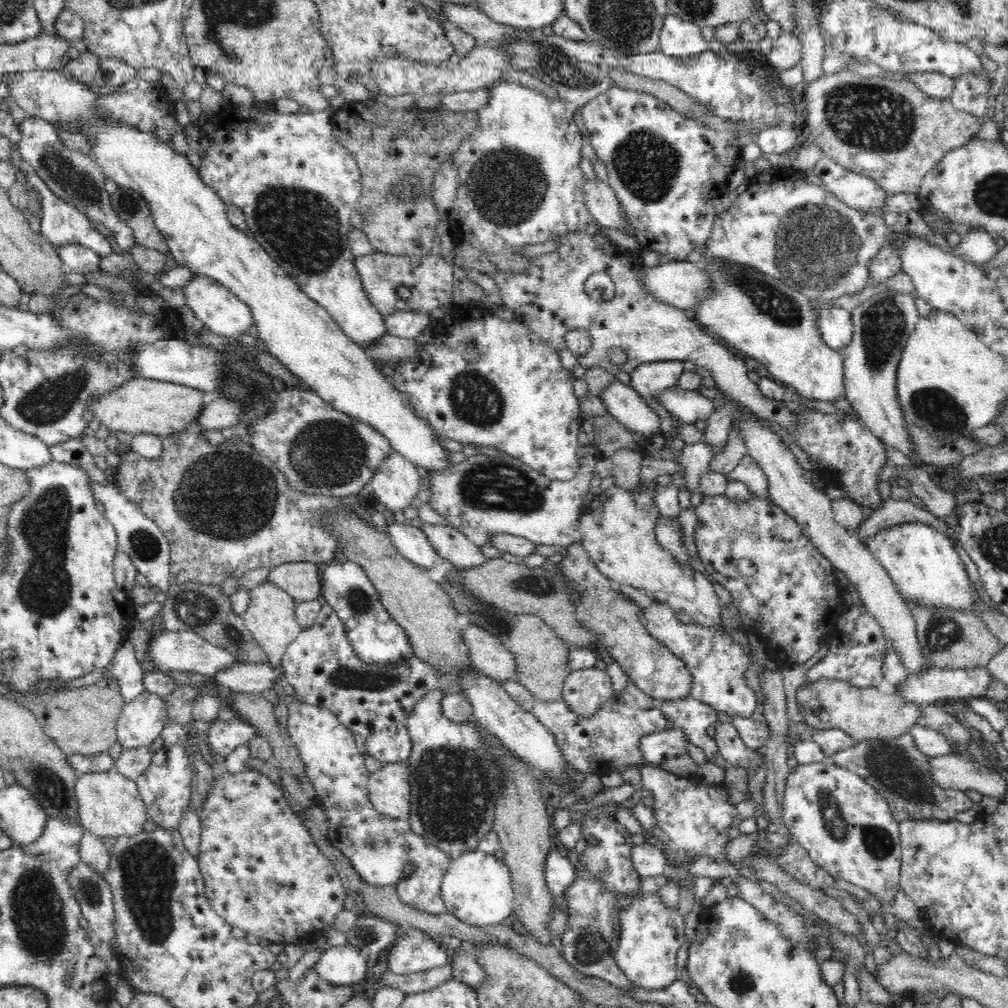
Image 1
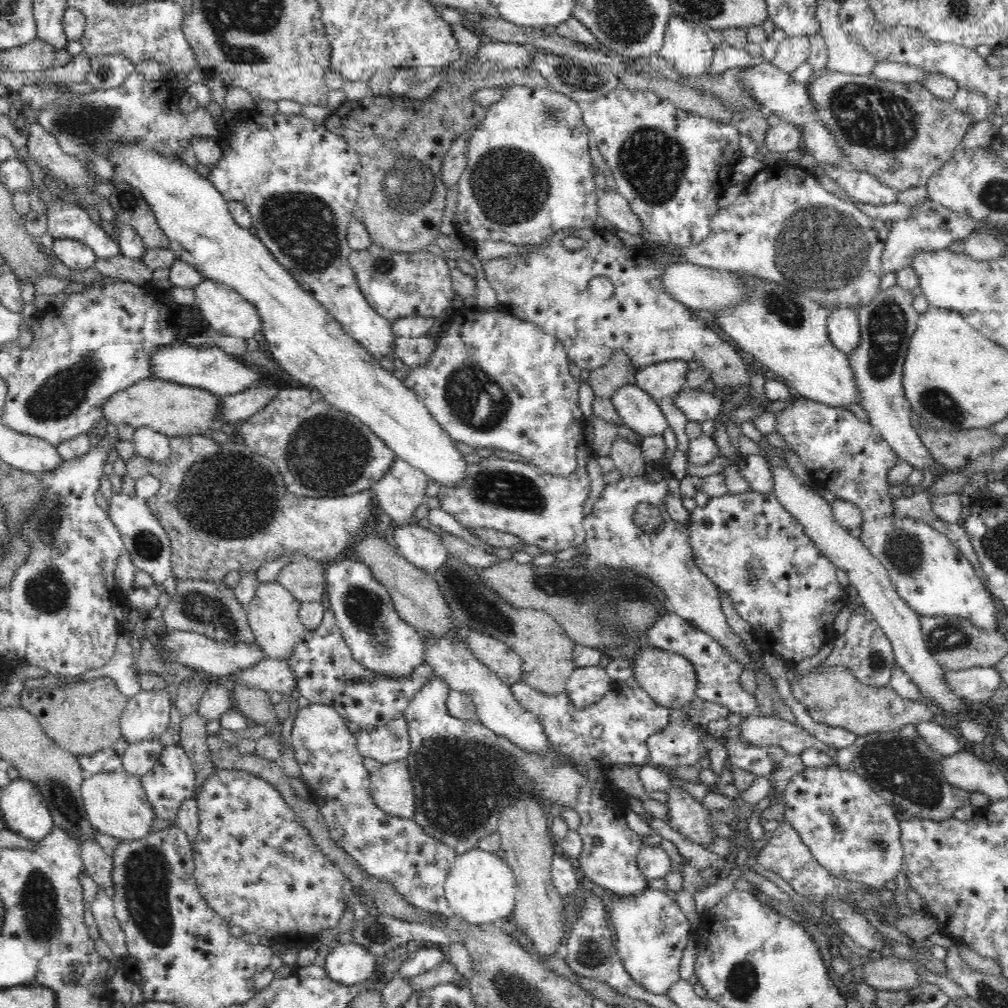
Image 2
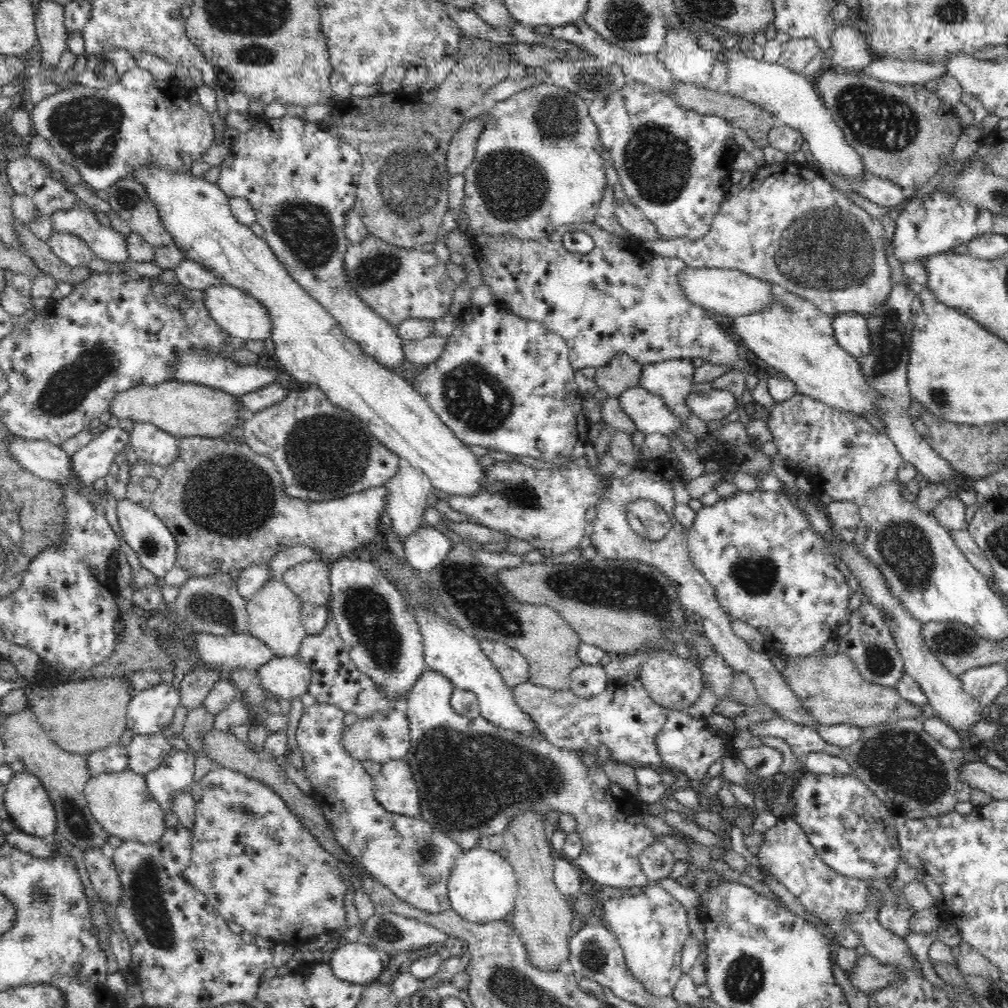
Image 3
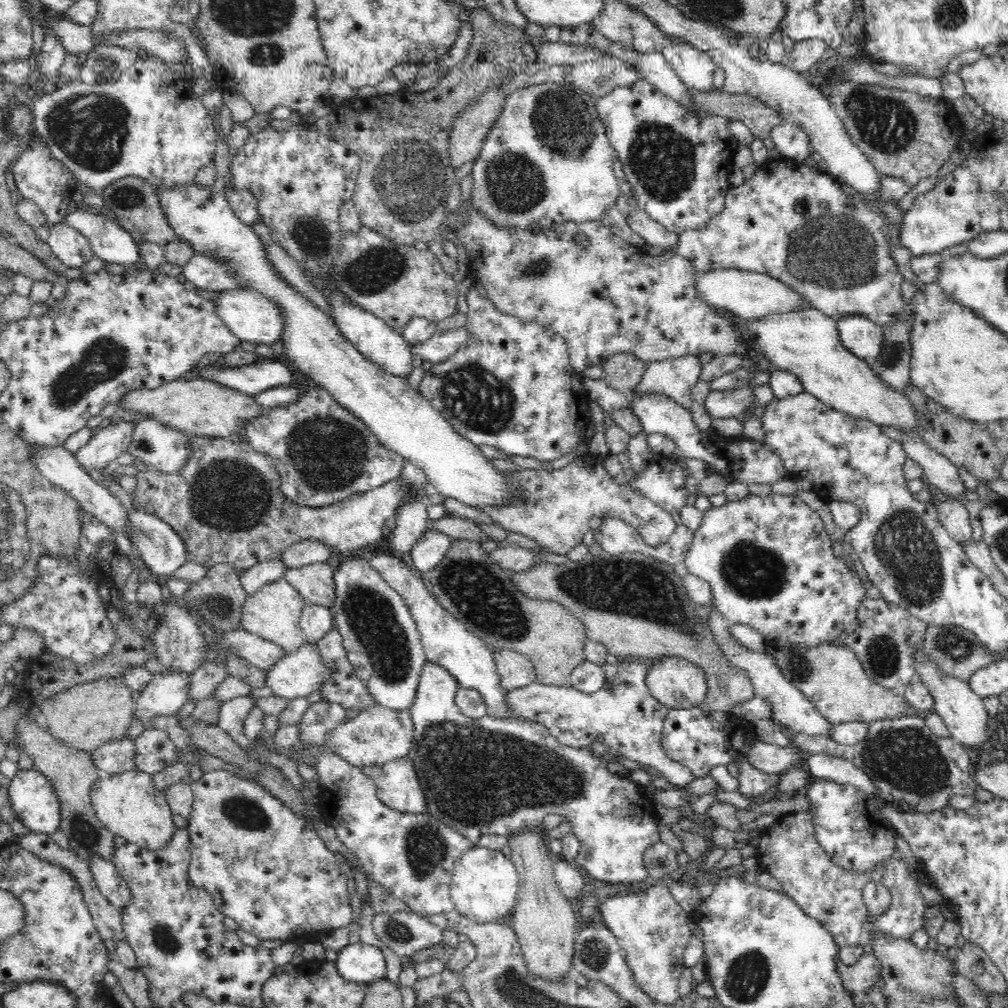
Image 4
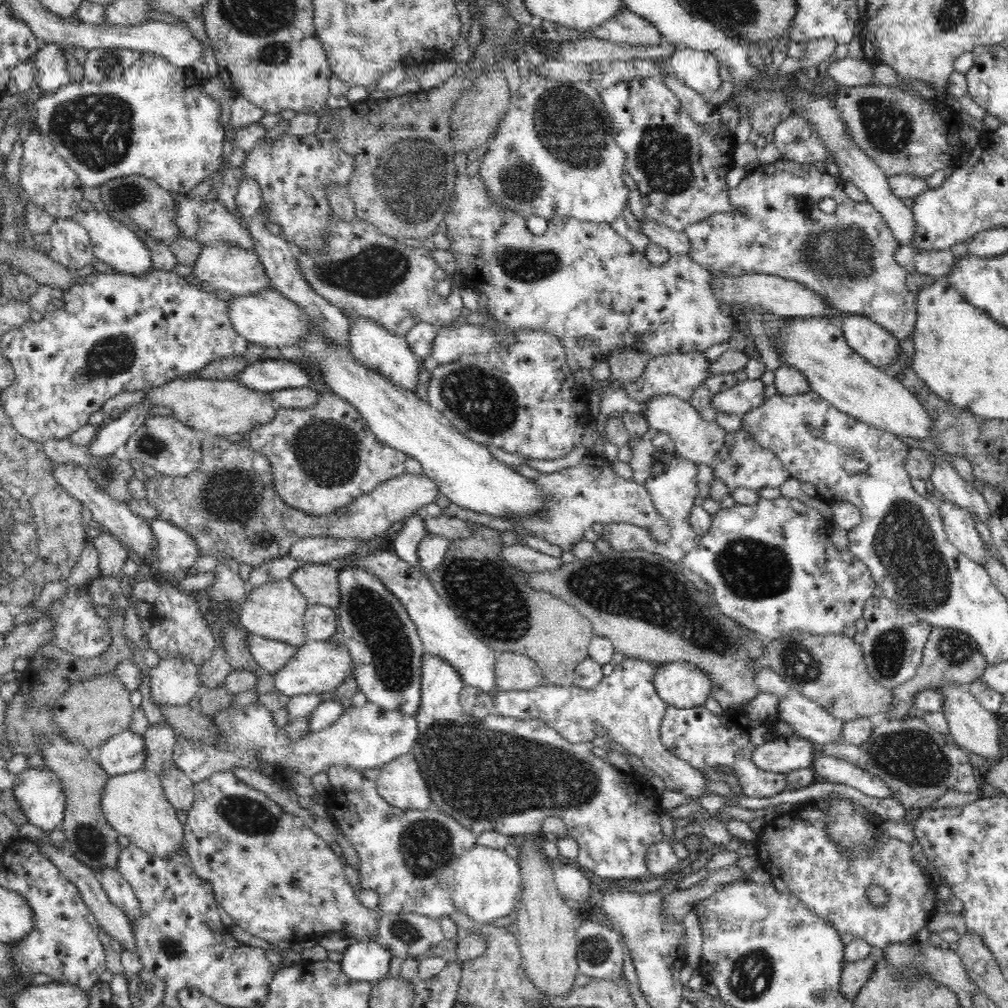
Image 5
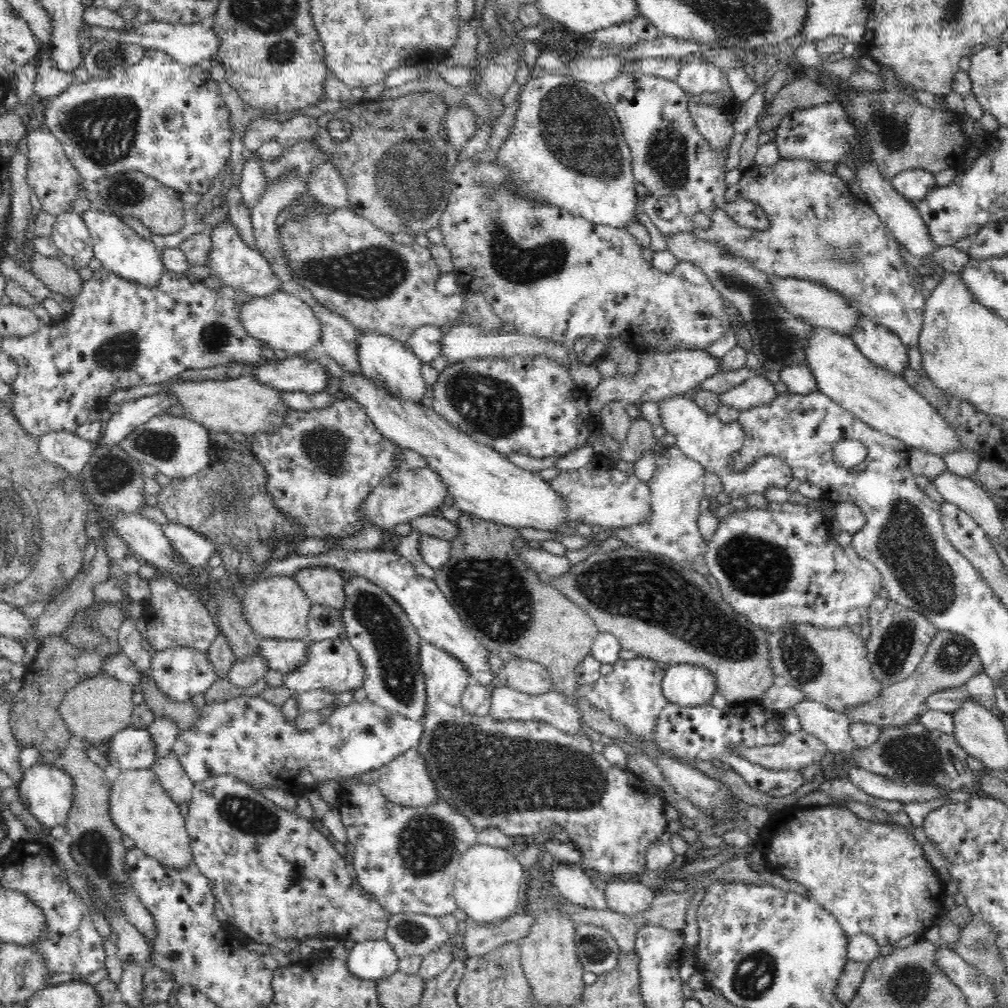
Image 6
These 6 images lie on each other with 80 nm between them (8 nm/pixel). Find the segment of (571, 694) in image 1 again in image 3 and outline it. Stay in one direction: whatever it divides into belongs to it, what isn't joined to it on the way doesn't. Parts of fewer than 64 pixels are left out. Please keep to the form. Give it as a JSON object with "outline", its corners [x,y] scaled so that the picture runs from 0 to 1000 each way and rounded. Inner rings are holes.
{"outline":[[[595,658],[577,659],[571,662],[564,672],[564,684],[577,693],[591,691],[606,682],[601,665]]]}

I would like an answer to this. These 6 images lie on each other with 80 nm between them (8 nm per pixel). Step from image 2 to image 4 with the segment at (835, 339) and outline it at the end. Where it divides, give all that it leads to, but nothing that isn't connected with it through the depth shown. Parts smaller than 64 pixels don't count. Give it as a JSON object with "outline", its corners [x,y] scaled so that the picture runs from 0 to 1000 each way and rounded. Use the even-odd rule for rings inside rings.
{"outline":[[[840,312],[830,316],[834,340],[851,355],[871,357],[876,344],[874,322],[855,313]]]}

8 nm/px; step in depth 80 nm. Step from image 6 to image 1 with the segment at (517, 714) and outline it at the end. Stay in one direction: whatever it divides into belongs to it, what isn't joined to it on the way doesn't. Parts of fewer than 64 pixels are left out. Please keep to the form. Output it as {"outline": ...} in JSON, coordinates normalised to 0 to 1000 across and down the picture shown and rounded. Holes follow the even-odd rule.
{"outline":[[[504,674],[496,678],[508,694],[520,705],[530,708],[530,711],[552,731],[552,739],[556,741],[558,749],[567,762],[579,767],[585,765],[594,771],[615,765],[624,759],[641,758],[634,743],[635,733],[658,725],[663,714],[652,702],[651,694],[643,691],[643,688],[624,676],[615,690],[612,691],[610,688],[589,711],[584,712],[575,711],[565,705],[557,693],[549,696],[530,693],[530,689],[514,675]]]}

